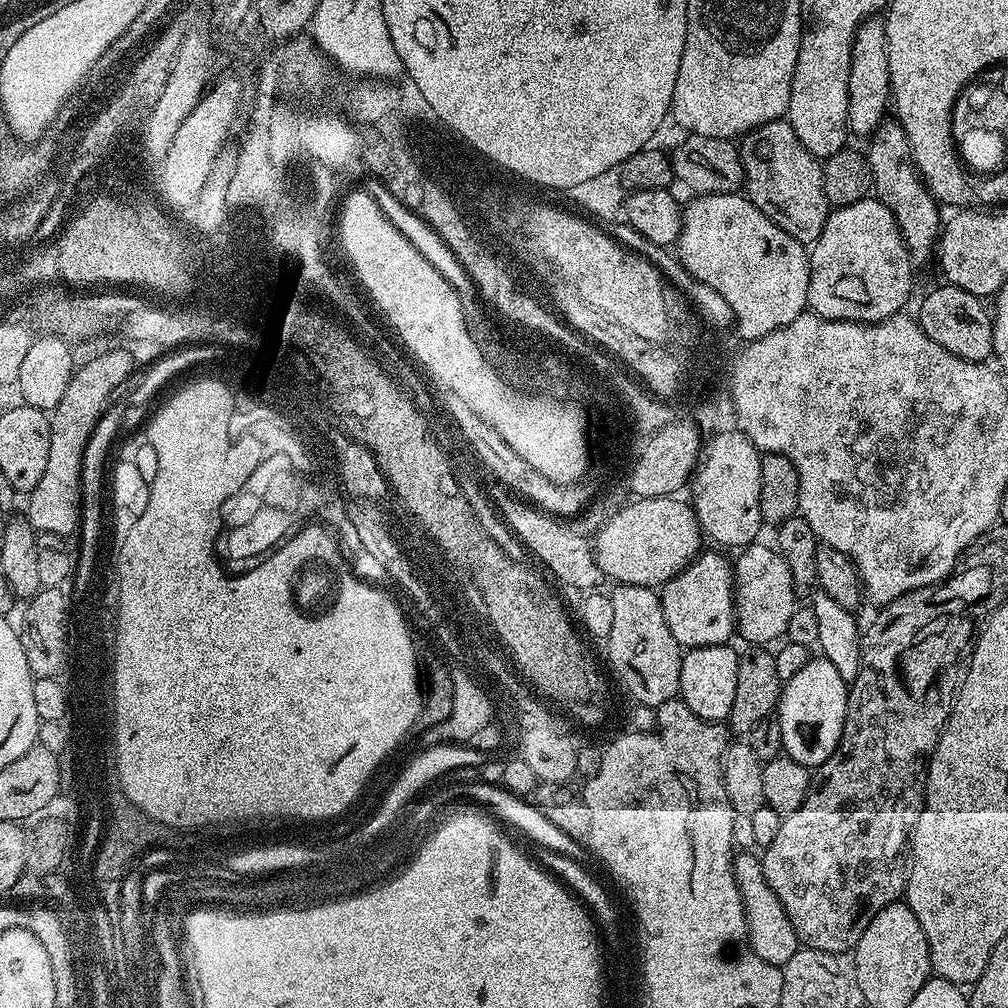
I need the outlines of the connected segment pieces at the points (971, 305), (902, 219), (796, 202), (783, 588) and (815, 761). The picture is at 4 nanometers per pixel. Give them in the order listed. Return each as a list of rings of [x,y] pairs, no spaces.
[[[945,283],[943,287],[925,294],[924,301],[920,304],[920,316],[918,315],[921,330],[950,354],[964,360],[987,361],[987,356],[993,355],[992,318],[989,309],[986,310],[980,305],[983,303],[979,296],[950,283]]]
[[[885,119],[867,144],[868,169],[872,171],[875,199],[882,201],[892,211],[896,226],[900,230],[900,237],[904,239],[904,246],[909,253],[917,261],[924,260],[927,256],[931,257],[942,227],[942,215],[940,216],[942,208],[938,201],[928,193],[928,188],[916,172],[908,139],[902,126],[895,119]]]
[[[784,118],[759,124],[751,132],[744,133],[738,149],[748,201],[799,244],[815,244],[830,211],[824,193],[823,163],[798,142],[798,134],[794,134]]]
[[[752,542],[734,560],[734,595],[736,598],[736,626],[738,636],[752,646],[768,646],[771,640],[779,641],[787,633],[790,618],[798,607],[798,590],[790,578],[790,566],[775,547]]]
[[[823,658],[809,659],[808,664],[783,685],[778,705],[783,755],[809,770],[819,768],[832,757],[844,729],[848,689],[842,674],[838,674],[838,670]]]

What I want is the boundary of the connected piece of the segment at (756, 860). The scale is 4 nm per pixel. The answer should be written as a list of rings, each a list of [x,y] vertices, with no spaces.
[[[741,851],[733,861],[736,884],[740,888],[744,913],[747,916],[748,943],[752,952],[758,954],[760,960],[768,965],[782,968],[800,947],[800,939],[789,921],[789,916],[781,904],[781,900],[773,893],[773,888],[765,882],[763,861],[753,851]]]

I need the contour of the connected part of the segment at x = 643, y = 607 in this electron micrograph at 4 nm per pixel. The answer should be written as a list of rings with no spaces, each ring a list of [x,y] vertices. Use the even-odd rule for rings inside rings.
[[[616,584],[613,589],[610,595],[614,619],[610,621],[610,632],[606,637],[608,664],[637,705],[657,709],[661,704],[677,699],[682,646],[674,634],[670,634],[670,626],[666,626],[666,614],[662,614],[657,589],[633,584]]]

